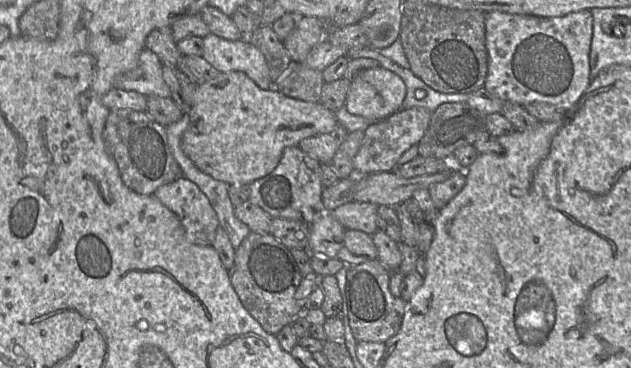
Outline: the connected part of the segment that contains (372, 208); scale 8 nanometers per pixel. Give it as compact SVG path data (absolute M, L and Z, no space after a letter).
M352 201L337 207L331 213L347 230L359 230L373 235L379 229L378 207L369 202Z

